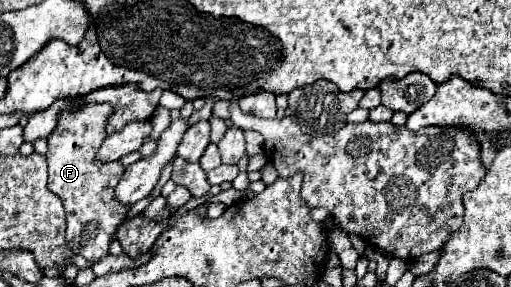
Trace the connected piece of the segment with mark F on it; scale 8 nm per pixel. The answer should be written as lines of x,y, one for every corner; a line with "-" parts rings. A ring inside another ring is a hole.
110,104
84,106
82,110
62,110
58,128
48,136
48,188
58,194
66,208
66,242
74,254
96,262
108,254
108,240
114,228
122,222
130,206
114,202
114,188
120,182
124,168
118,162
96,162
96,152
106,138
104,124
110,116

